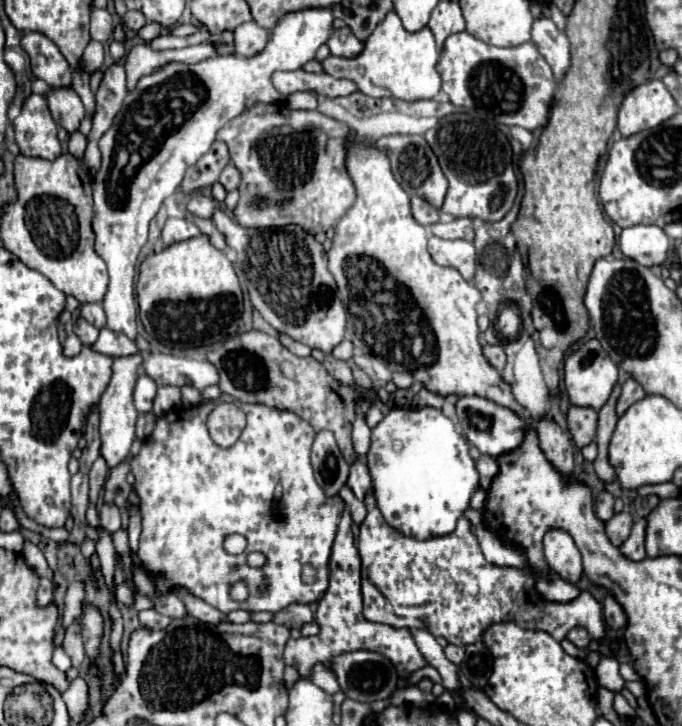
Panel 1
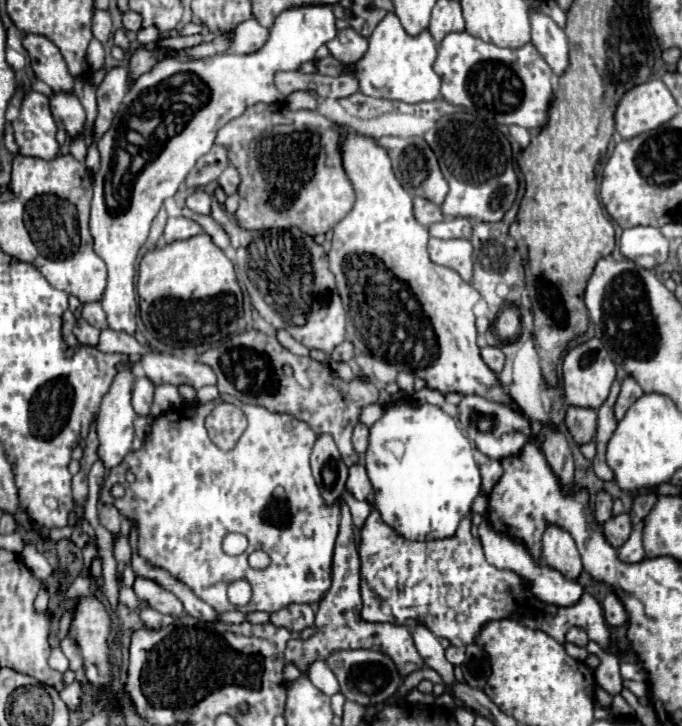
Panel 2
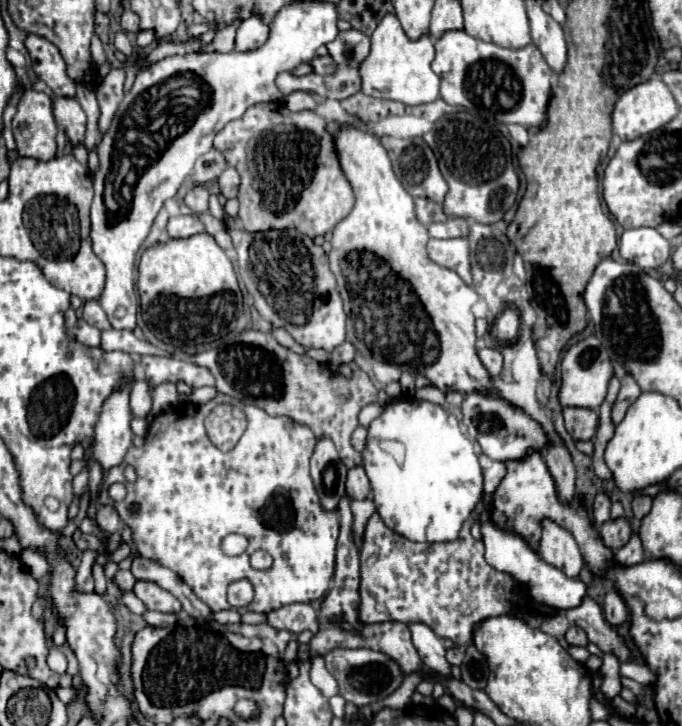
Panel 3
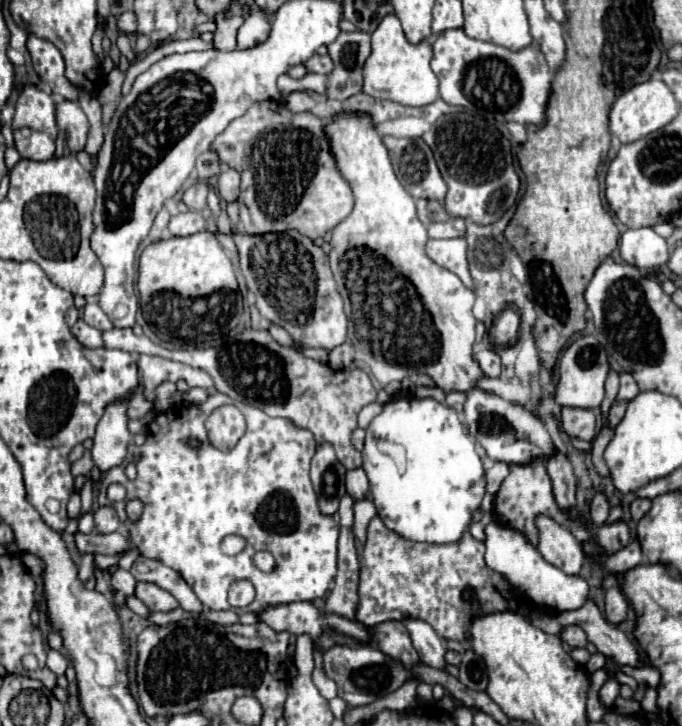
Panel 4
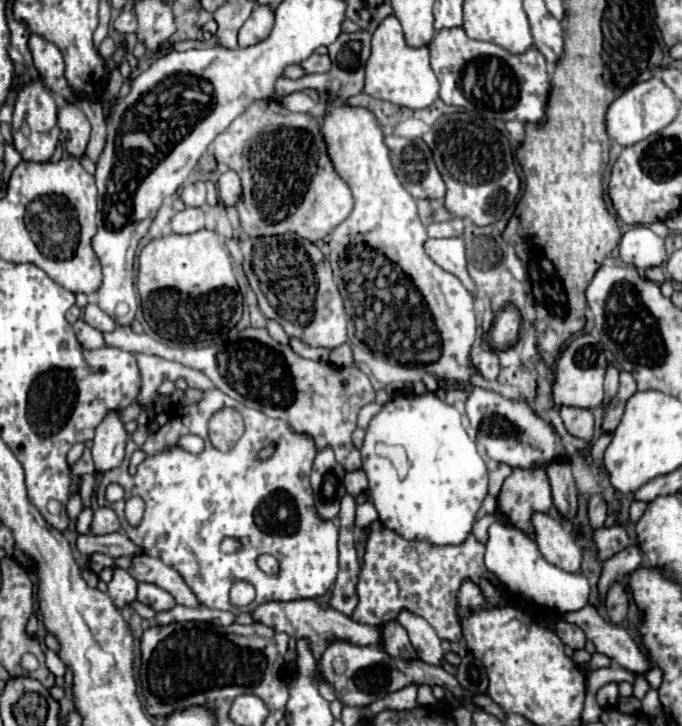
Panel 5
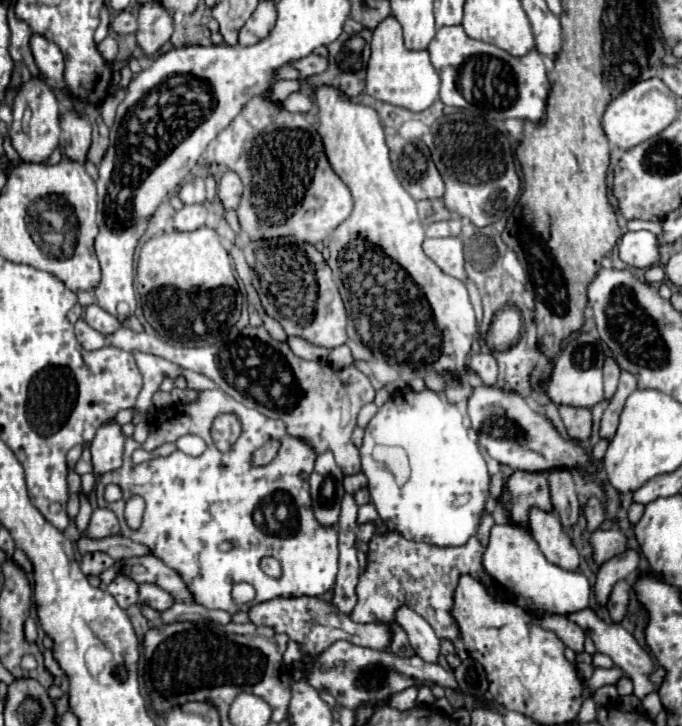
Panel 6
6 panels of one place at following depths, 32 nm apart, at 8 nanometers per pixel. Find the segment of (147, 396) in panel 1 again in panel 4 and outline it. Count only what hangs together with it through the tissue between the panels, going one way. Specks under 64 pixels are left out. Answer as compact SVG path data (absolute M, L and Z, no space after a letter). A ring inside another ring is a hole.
M138 384L138 386L132 390L132 396L130 396L128 416L130 416L130 418L144 418L150 410L152 410L152 402L144 396L144 386Z

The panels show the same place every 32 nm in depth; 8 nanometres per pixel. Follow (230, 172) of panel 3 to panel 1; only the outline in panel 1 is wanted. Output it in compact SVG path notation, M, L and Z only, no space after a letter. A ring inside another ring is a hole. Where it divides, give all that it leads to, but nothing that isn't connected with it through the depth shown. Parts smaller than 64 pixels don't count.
M228 164L228 166L224 168L224 172L220 174L218 182L226 188L226 192L238 188L238 184L240 184L240 172L238 172L238 168L236 168L234 164Z

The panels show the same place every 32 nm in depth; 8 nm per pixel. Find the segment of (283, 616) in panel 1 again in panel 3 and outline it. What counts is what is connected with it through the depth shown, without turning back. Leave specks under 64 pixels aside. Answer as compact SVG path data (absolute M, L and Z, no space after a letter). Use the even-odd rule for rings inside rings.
M288 604L280 610L272 610L268 614L268 624L278 630L288 630L294 634L300 634L304 630L310 630L312 634L318 632L316 612L310 604Z

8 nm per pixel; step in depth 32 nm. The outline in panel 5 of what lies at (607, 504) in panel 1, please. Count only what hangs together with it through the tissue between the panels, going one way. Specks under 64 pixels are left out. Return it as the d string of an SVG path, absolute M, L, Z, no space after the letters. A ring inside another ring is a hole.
M592 496L588 502L588 518L590 518L590 528L596 530L604 526L604 520L608 516L608 506L602 496Z

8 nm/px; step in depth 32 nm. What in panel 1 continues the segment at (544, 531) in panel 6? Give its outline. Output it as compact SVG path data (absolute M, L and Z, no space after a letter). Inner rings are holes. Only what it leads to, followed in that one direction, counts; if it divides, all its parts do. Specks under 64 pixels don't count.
M550 530L544 536L544 556L554 574L576 584L582 576L582 558L570 534L564 530Z

